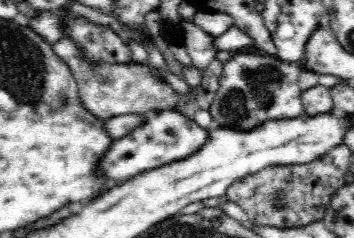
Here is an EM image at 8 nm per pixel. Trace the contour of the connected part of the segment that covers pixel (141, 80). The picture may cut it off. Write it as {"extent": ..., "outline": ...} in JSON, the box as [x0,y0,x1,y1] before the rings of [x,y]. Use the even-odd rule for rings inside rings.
{"extent":[52,25,180,119],"outline":[[[60,25],[62,39],[52,45],[54,53],[64,61],[76,83],[78,83],[78,95],[82,101],[82,107],[94,115],[94,119],[112,119],[112,117],[124,117],[124,115],[150,115],[156,111],[174,111],[180,99],[180,93],[176,93],[166,81],[160,81],[156,73],[152,73],[152,67],[140,65],[140,63],[100,63],[100,61],[88,61],[84,51],[74,43],[74,39],[66,33],[66,27]]]}

